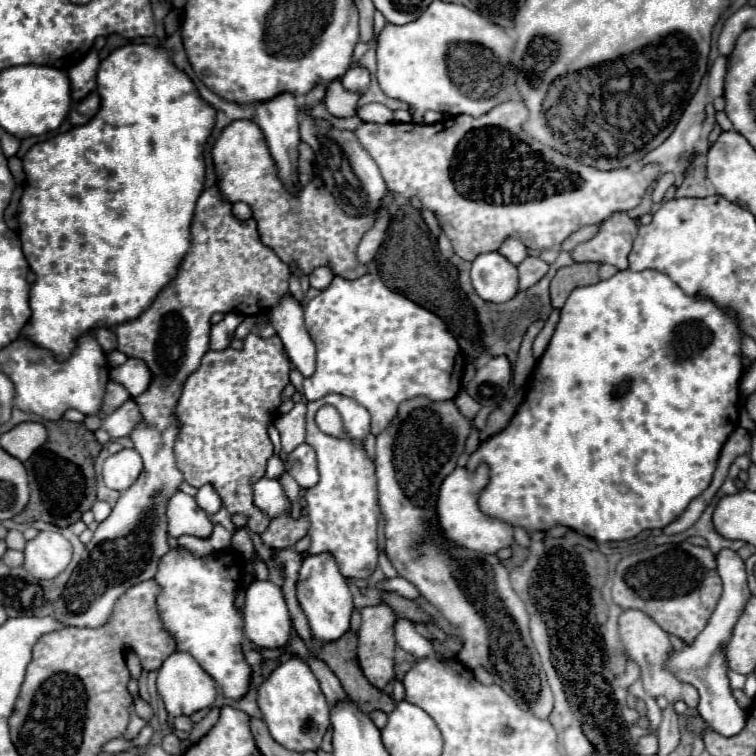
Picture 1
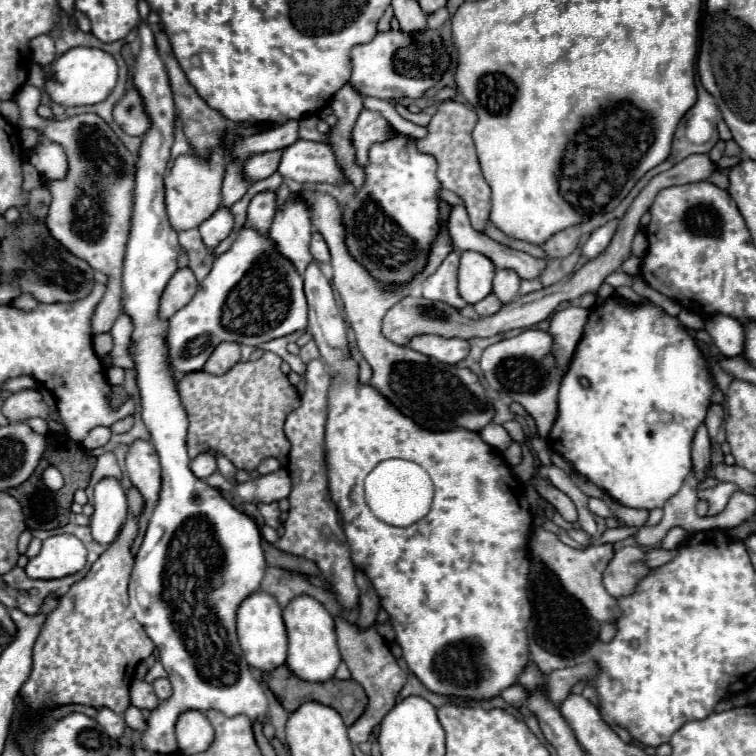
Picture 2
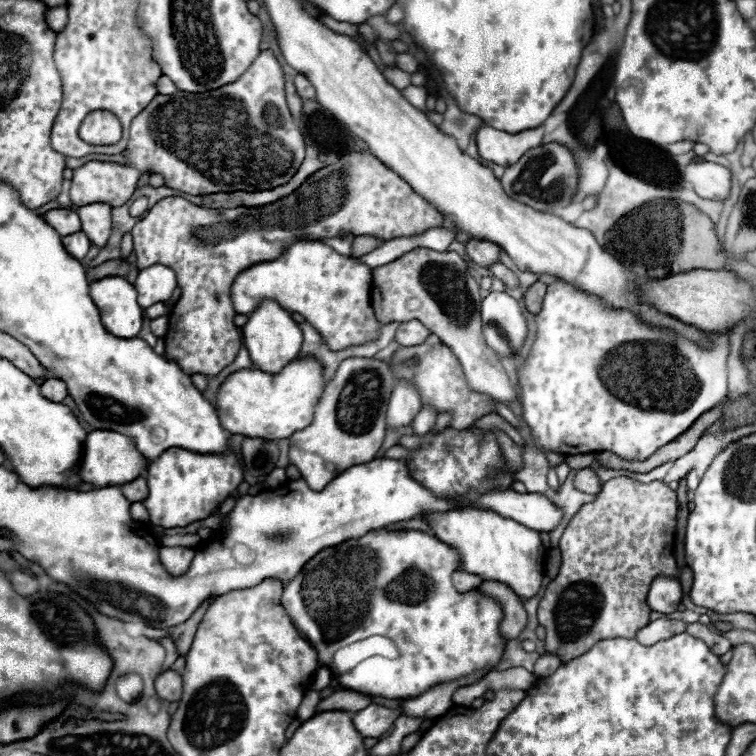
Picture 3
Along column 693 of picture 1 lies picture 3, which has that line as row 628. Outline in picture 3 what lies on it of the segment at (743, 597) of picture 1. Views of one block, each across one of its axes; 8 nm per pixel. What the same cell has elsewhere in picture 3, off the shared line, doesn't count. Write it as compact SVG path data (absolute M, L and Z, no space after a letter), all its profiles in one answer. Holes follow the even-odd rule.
M654 620L636 632L636 640L644 646L652 646L676 634L682 634L684 630L686 630L686 622L682 620Z

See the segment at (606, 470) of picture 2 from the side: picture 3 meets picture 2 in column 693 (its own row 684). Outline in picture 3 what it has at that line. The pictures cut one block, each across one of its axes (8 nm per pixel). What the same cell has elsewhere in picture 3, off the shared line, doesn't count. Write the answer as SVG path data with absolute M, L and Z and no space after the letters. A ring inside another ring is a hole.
M386 528L372 530L372 532L368 532L368 534L360 536L360 538L352 538L352 540L346 540L346 542L338 544L338 546L324 548L314 558L310 558L302 566L302 570L294 576L294 580L288 582L288 586L284 586L282 606L288 612L290 620L294 622L298 634L316 650L320 666L328 666L330 668L330 672L338 680L340 688L344 688L344 690L356 690L356 692L362 692L366 696L380 696L380 698L390 698L390 700L410 700L410 698L416 698L416 696L424 694L432 686L446 684L446 682L452 682L452 680L460 680L460 678L466 678L466 676L470 676L474 672L492 668L504 656L508 640L502 638L502 634L500 634L500 622L504 618L500 602L496 602L494 598L482 594L480 590L470 590L470 592L464 592L464 594L456 592L456 588L452 586L452 580L450 580L450 576L456 570L464 570L464 564L462 564L462 558L458 554L458 550L454 546L444 544L442 540L438 540L432 534L426 534L426 532L420 532L420 530L386 530ZM368 636L386 636L386 638L390 638L394 642L402 640L402 642L396 642L396 646L398 646L398 658L382 658L382 662L366 662L366 666L362 666L362 668L358 666L358 670L354 670L354 674L336 674L334 664L332 664L332 656L334 656L336 648L342 648L342 646L352 644L352 642L358 642L358 640L368 638Z

